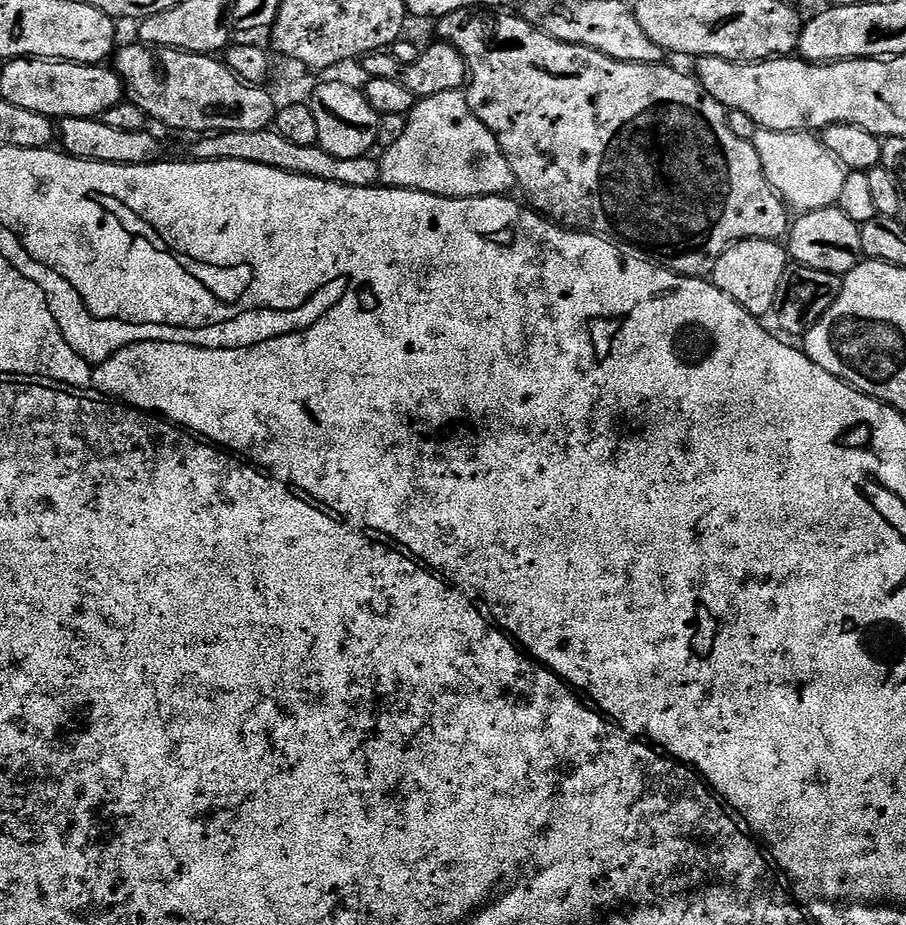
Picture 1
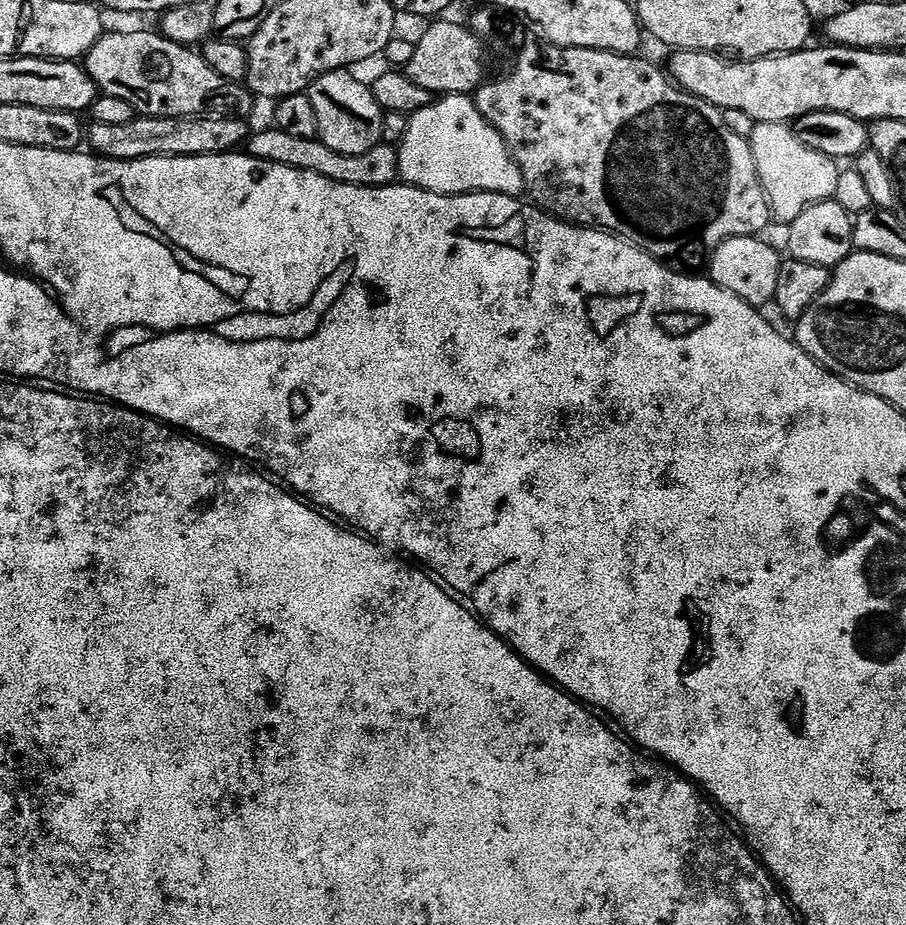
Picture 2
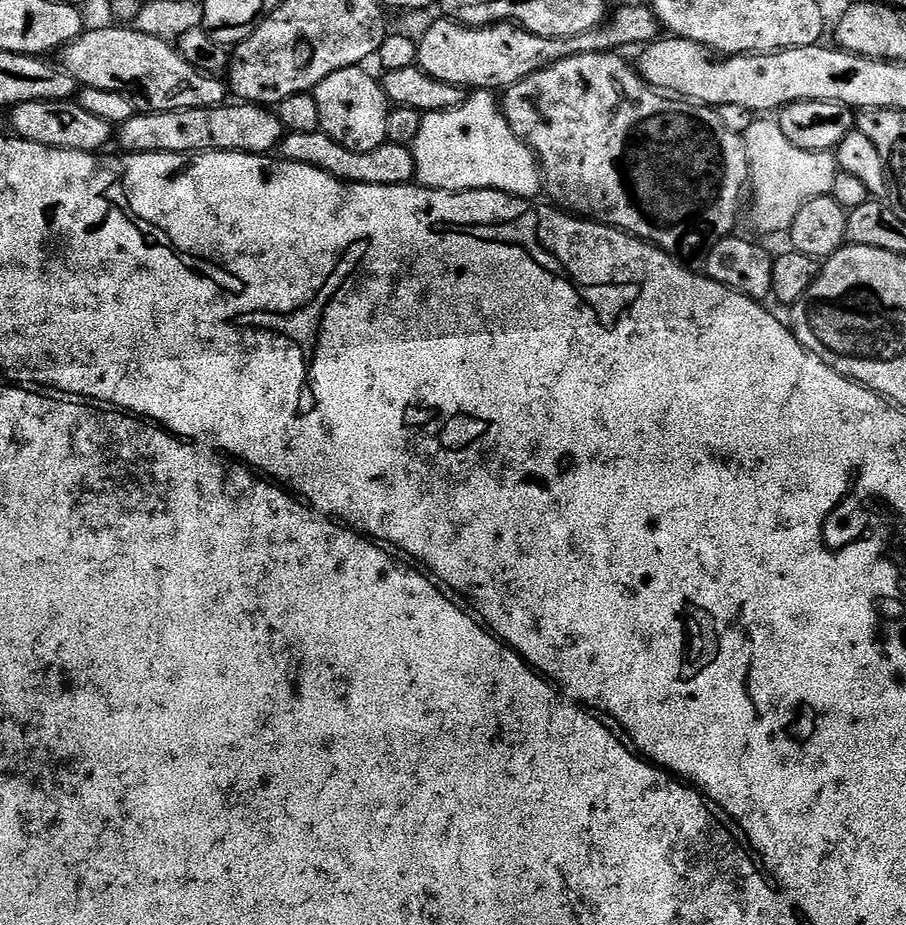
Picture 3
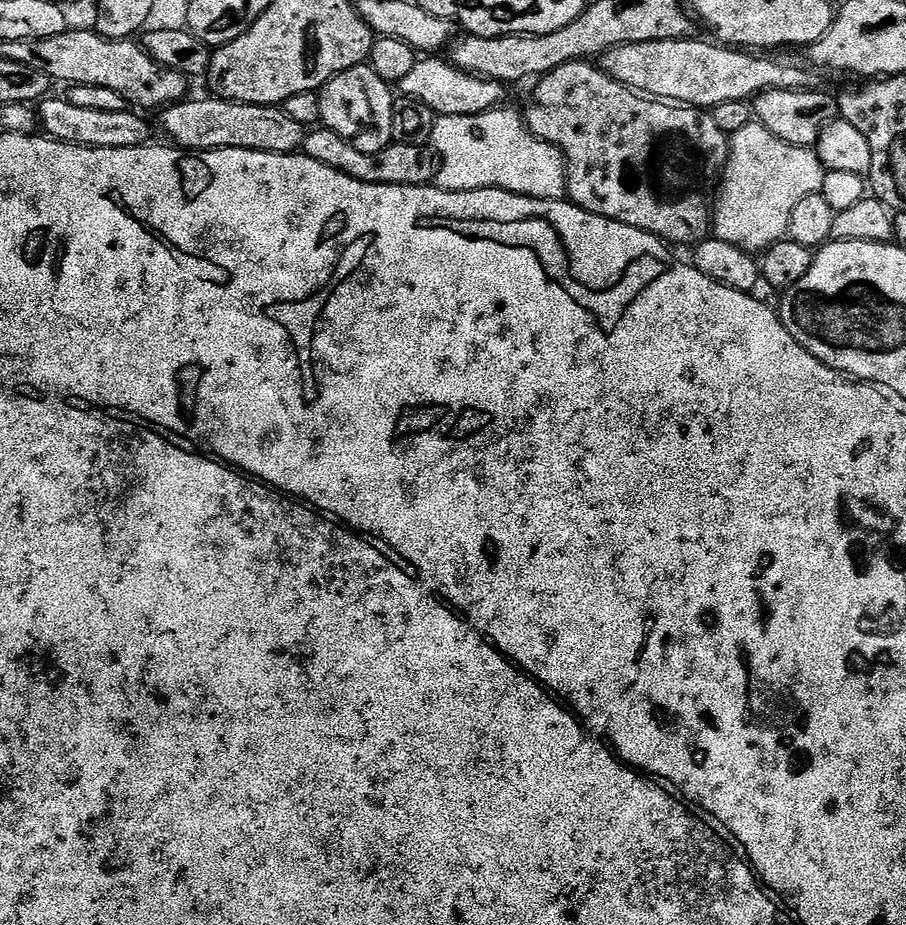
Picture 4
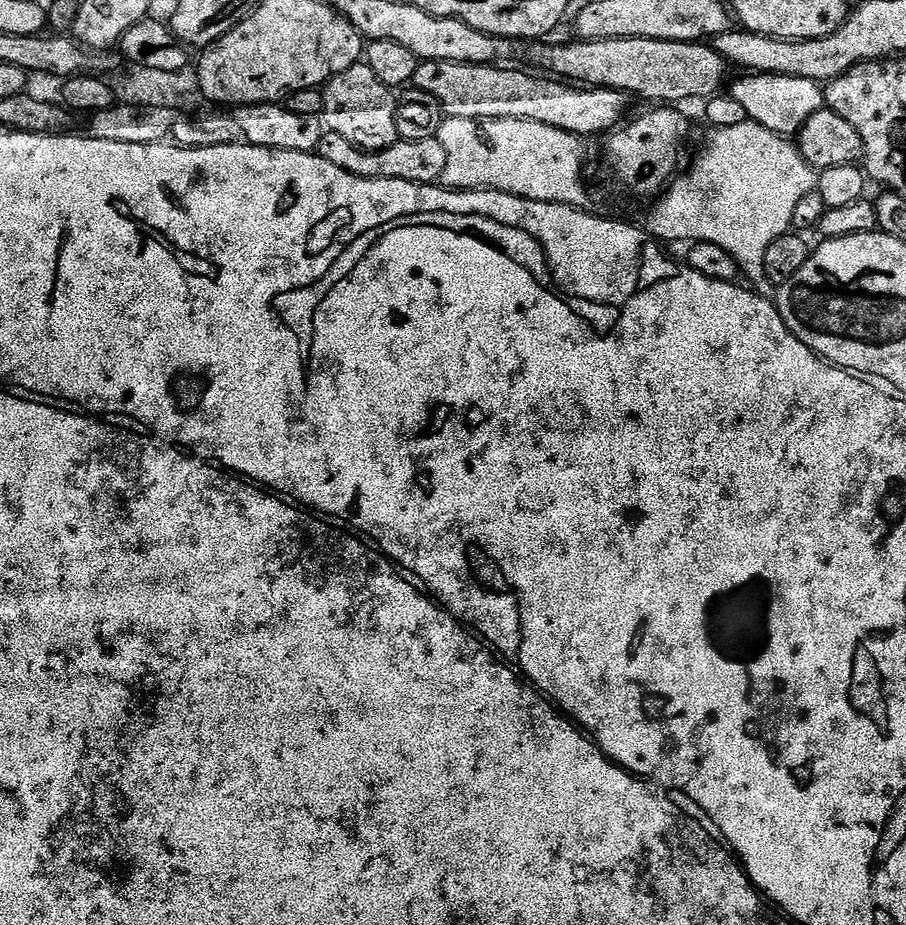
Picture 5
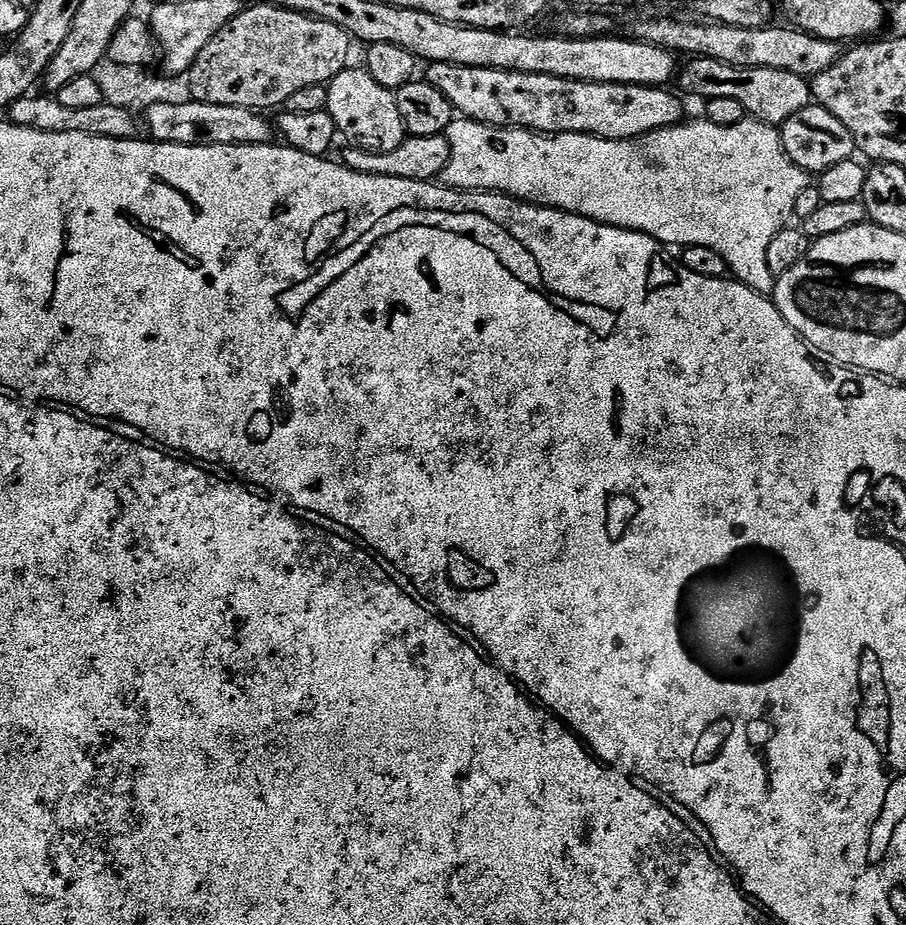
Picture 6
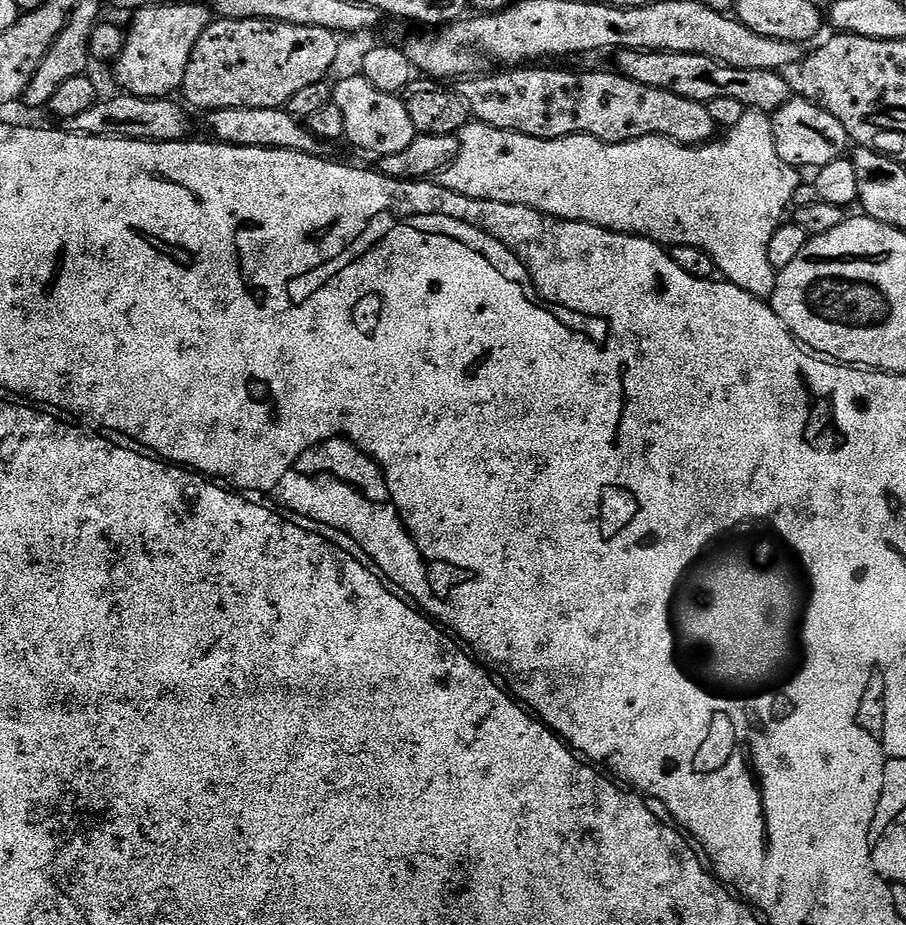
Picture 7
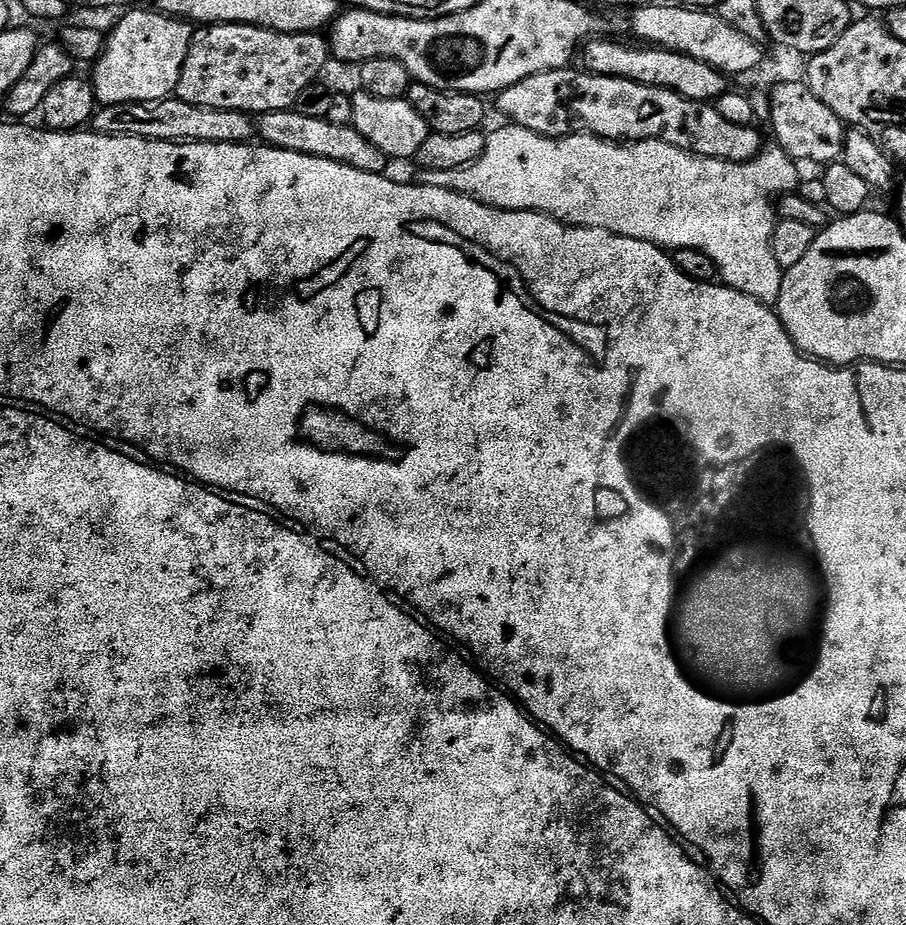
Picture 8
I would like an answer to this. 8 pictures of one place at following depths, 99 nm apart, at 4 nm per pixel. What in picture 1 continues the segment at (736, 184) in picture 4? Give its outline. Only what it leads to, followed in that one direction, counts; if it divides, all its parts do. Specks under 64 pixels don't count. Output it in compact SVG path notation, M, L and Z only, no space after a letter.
M760 128L751 141L758 150L770 186L789 209L801 213L839 205L846 169L812 132L775 132Z

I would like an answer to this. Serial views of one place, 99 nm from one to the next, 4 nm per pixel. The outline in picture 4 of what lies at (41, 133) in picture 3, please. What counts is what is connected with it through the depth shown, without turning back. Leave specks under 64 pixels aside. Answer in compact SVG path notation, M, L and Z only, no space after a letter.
M45 98L38 104L38 124L43 135L61 140L64 144L77 144L83 148L143 148L149 143L152 128L136 110L85 110L74 106L68 99Z

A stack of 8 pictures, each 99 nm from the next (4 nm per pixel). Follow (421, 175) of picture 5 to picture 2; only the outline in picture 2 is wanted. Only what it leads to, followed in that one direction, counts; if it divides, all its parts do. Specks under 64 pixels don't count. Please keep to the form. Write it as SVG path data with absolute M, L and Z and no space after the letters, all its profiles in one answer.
M269 126L265 132L260 132L251 137L246 145L247 155L274 162L282 166L290 166L298 170L306 170L314 174L322 174L322 178L330 178L334 182L342 182L350 186L362 186L363 188L387 188L400 180L400 154L393 145L382 142L374 146L366 154L351 156L350 154L338 154L338 150L330 150L320 139L307 140L296 138Z

